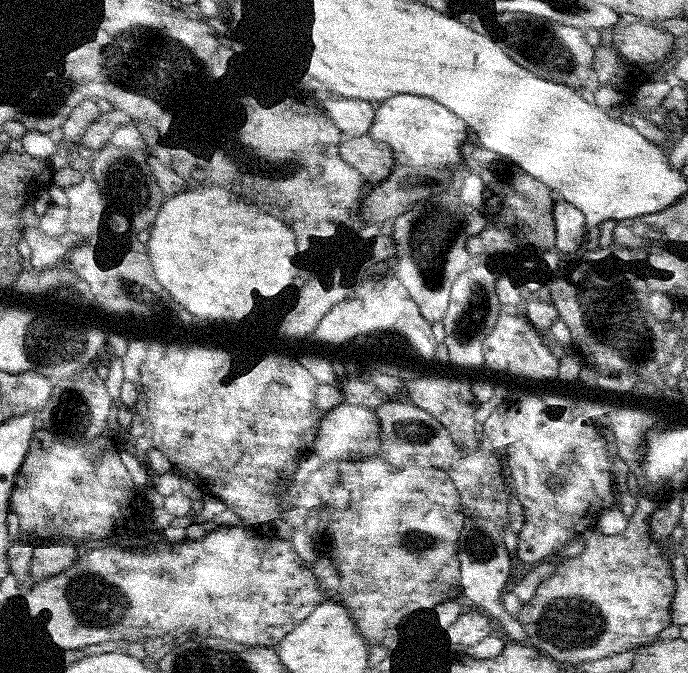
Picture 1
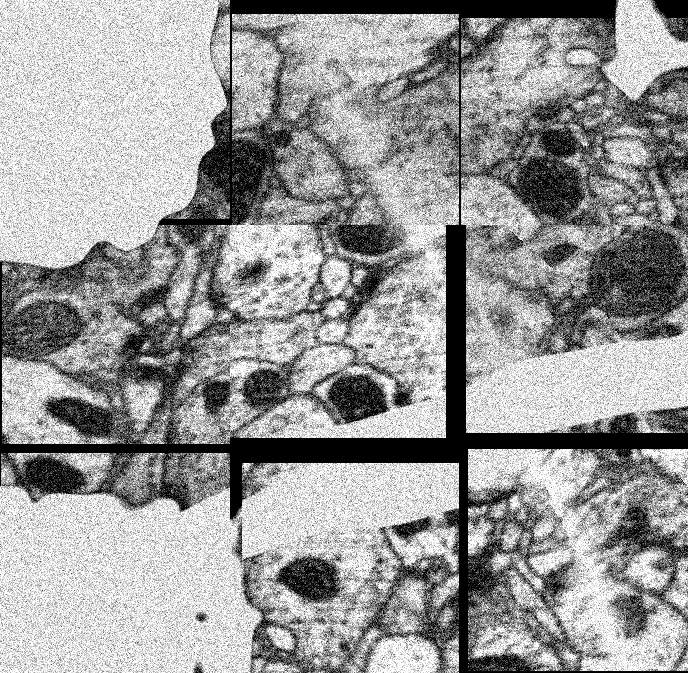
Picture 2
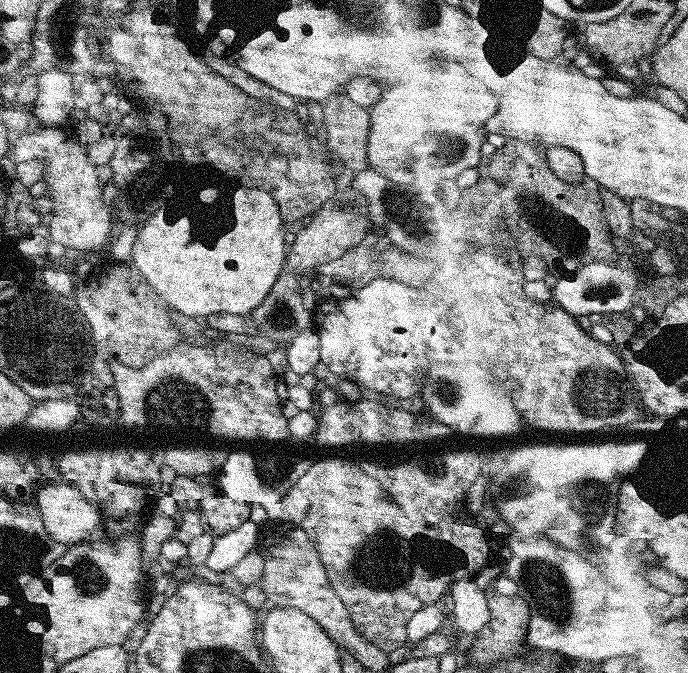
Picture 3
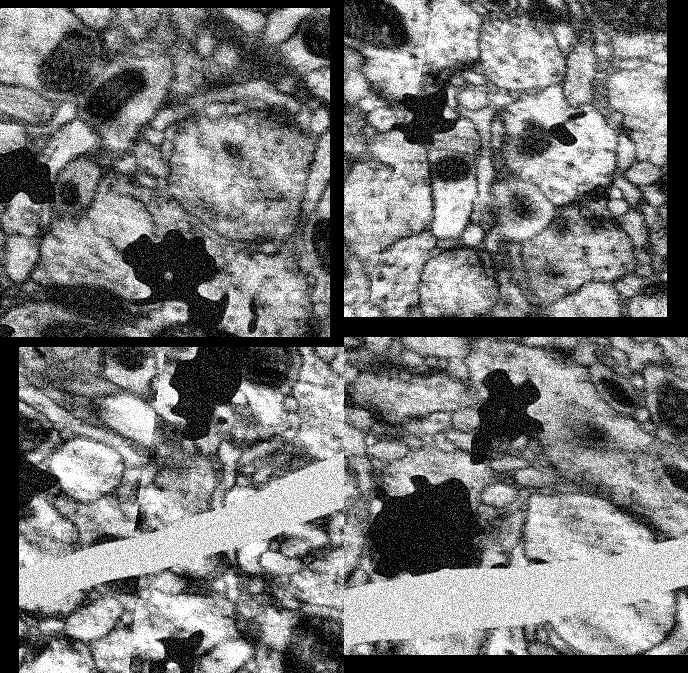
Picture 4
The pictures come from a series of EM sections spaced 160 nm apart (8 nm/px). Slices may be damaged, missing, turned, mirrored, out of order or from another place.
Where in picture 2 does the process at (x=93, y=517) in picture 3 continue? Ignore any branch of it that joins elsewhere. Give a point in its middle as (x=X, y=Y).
(x=652, y=569)

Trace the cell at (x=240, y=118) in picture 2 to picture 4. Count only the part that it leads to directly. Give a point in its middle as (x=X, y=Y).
(x=87, y=471)

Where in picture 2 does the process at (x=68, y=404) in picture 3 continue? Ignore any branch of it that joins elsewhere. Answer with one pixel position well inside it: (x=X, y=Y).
(x=684, y=468)

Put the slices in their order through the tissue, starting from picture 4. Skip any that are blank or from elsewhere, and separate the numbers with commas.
4, 1, 2, 3

